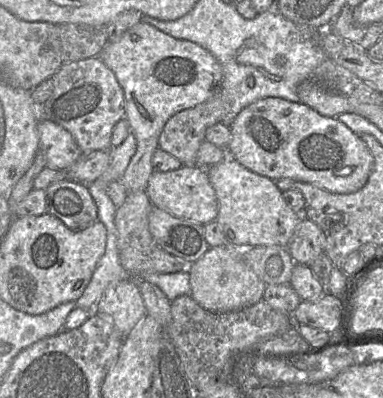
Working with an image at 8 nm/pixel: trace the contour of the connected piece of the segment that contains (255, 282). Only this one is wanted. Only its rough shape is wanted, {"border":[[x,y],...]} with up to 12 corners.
{"border":[[229,246],[188,265],[192,298],[229,313],[263,299],[266,284]]}

